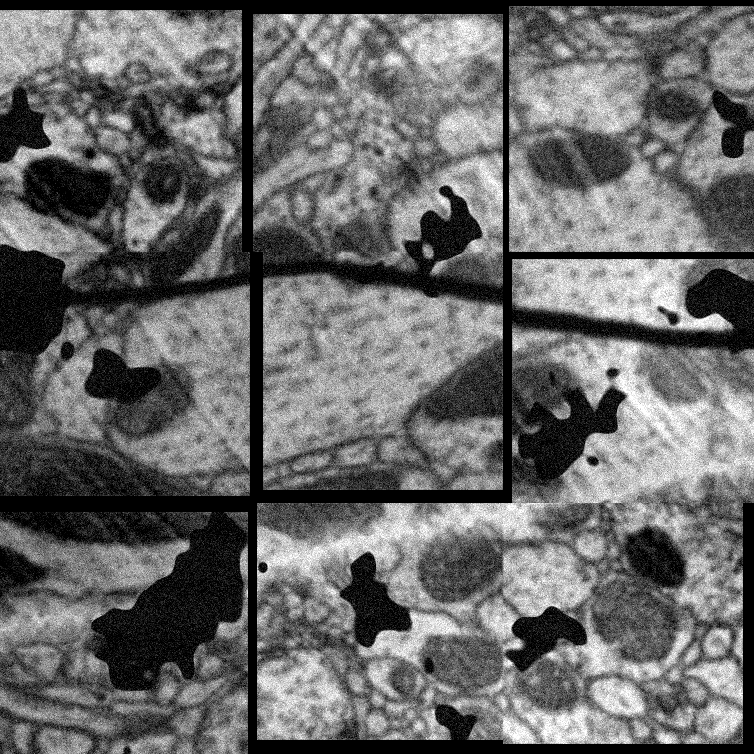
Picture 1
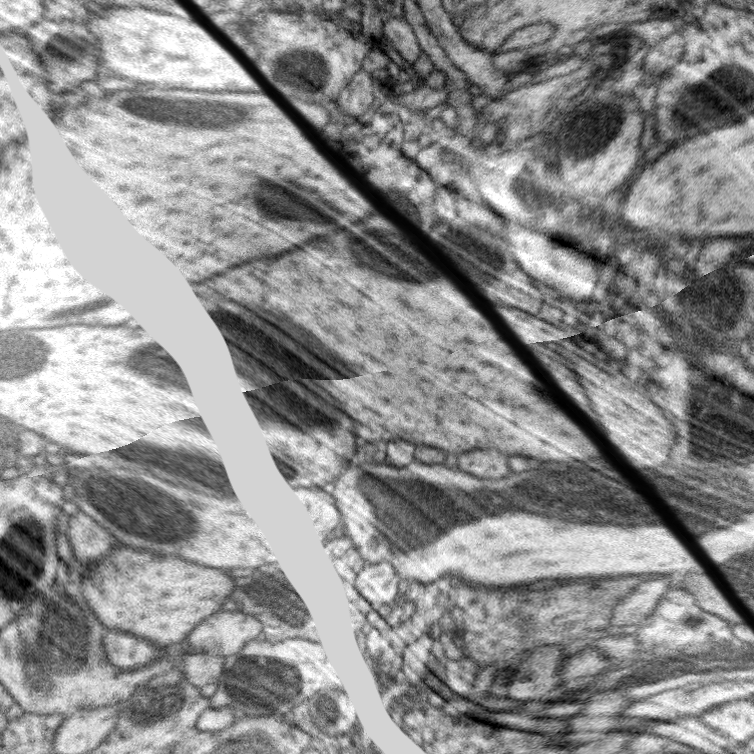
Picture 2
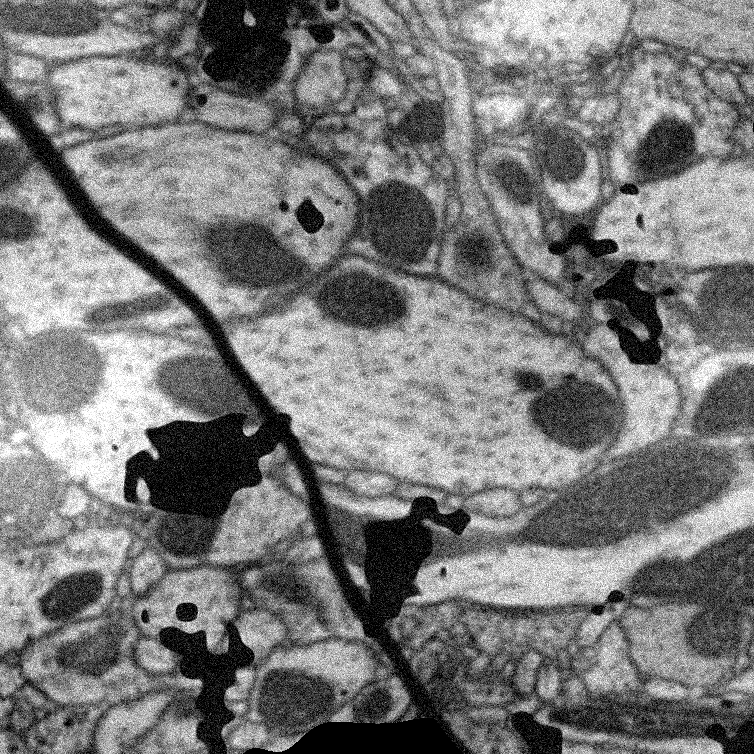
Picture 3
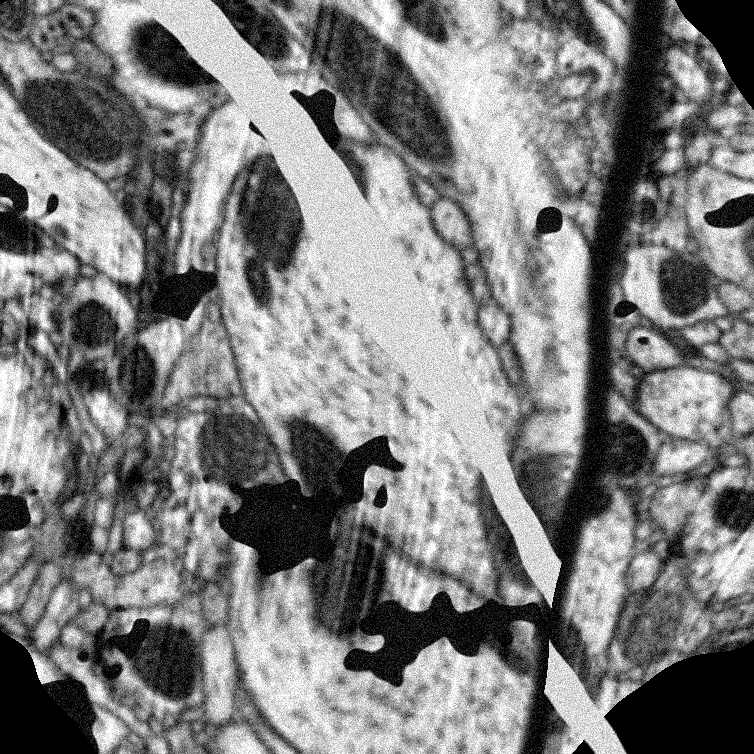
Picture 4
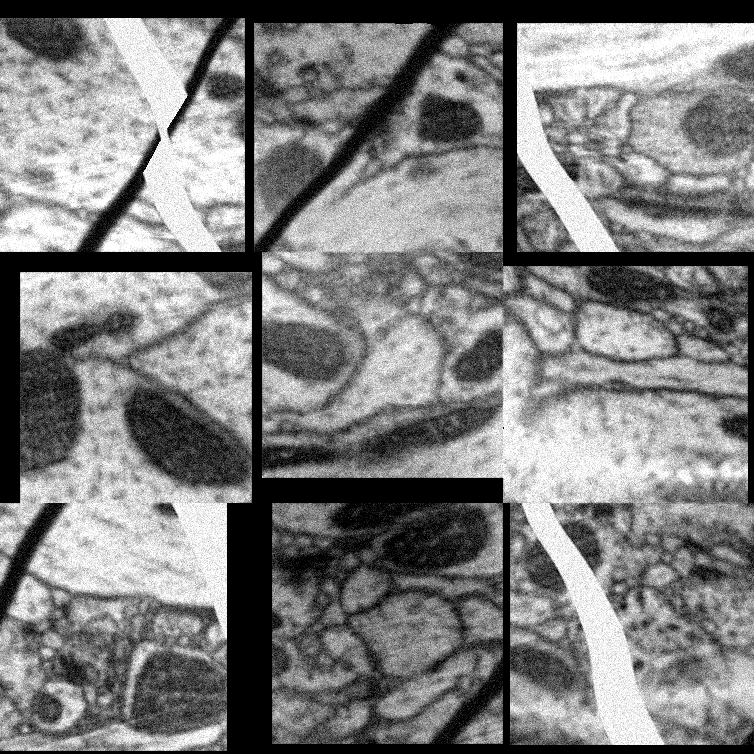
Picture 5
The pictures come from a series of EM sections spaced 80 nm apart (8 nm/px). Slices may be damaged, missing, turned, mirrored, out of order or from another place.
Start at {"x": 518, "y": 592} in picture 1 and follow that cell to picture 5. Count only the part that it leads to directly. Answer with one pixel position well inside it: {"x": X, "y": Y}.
{"x": 412, "y": 630}

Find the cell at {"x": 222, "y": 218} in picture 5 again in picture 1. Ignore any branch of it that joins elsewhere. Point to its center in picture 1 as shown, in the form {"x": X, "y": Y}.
{"x": 233, "y": 485}

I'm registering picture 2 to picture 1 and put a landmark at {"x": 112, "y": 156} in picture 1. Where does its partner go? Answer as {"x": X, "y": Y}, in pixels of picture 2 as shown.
{"x": 667, "y": 70}

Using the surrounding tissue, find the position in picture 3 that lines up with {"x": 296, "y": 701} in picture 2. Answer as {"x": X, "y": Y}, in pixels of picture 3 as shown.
{"x": 337, "y": 710}

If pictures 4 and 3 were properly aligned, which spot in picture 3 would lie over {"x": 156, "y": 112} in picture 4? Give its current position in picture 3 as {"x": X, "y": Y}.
{"x": 703, "y": 361}

